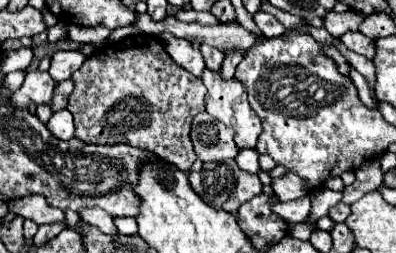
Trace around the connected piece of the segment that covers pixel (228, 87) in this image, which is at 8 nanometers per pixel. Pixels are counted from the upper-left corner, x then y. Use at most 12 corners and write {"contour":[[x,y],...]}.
{"contour":[[204,69],[206,113],[256,147],[262,125],[244,85]]}

